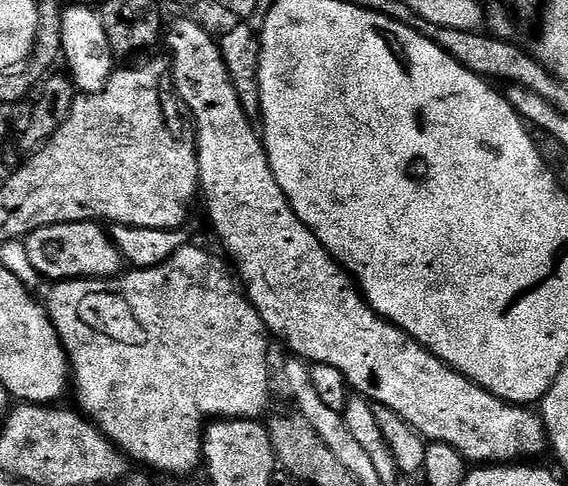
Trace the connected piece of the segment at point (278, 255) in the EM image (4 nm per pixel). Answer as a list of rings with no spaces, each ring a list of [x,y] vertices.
[[[191,17],[184,18],[181,22],[176,22],[172,26],[172,31],[167,31],[166,42],[168,38],[168,46],[172,49],[172,58],[170,57],[170,74],[176,78],[176,90],[180,93],[179,101],[185,102],[188,105],[190,113],[196,117],[196,138],[194,137],[194,145],[196,154],[200,160],[200,189],[202,198],[208,201],[208,214],[212,217],[212,226],[216,229],[218,237],[224,241],[224,246],[228,249],[227,257],[234,263],[235,269],[238,271],[239,281],[242,283],[243,289],[248,295],[248,299],[254,303],[256,310],[262,316],[264,325],[268,328],[269,335],[281,338],[290,349],[293,350],[295,357],[300,360],[307,360],[309,363],[315,364],[330,364],[334,368],[338,368],[344,373],[344,379],[349,384],[349,387],[357,395],[363,396],[373,403],[390,408],[394,412],[398,412],[398,416],[402,416],[410,423],[417,432],[423,436],[428,442],[445,442],[456,449],[459,454],[472,464],[496,464],[501,460],[520,460],[523,454],[540,454],[544,448],[549,445],[546,427],[543,417],[539,413],[536,414],[535,409],[529,408],[524,404],[513,404],[504,402],[498,396],[494,396],[489,390],[484,390],[476,382],[472,382],[467,376],[461,374],[459,370],[453,370],[451,366],[440,361],[435,354],[430,350],[424,349],[415,338],[412,338],[406,331],[388,321],[387,318],[380,317],[371,306],[368,305],[363,293],[358,289],[357,283],[353,281],[347,270],[340,265],[337,259],[333,258],[328,253],[328,249],[320,243],[318,236],[313,230],[308,228],[308,225],[296,213],[291,204],[288,203],[288,198],[282,192],[282,188],[278,184],[278,180],[274,180],[274,172],[268,163],[268,154],[264,151],[264,143],[261,135],[254,127],[253,119],[248,117],[246,111],[242,108],[242,104],[238,100],[238,92],[234,92],[234,84],[230,80],[230,76],[226,72],[226,64],[222,60],[222,52],[220,51],[220,43],[211,33],[208,33],[200,26],[200,23],[193,20]]]

